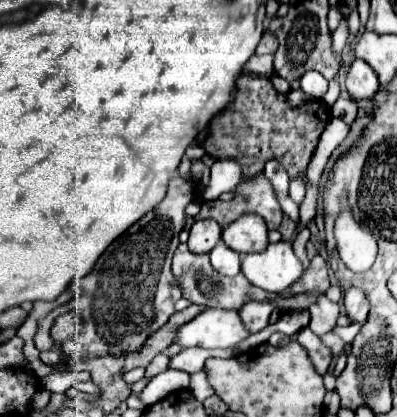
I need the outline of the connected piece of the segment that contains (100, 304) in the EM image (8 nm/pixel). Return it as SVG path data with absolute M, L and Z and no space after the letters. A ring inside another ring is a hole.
M177 174L169 180L167 196L147 216L137 220L125 234L121 234L101 254L95 268L87 276L79 278L83 294L39 320L39 328L35 332L35 348L39 352L53 346L51 324L65 312L75 312L81 324L81 332L61 344L67 358L75 356L75 352L85 356L105 356L139 350L143 340L147 340L151 332L159 330L169 320L169 316L175 312L173 304L181 298L181 284L171 272L171 258L179 246L179 232L185 226L185 206L193 202L193 192L195 182L191 176L183 178Z

